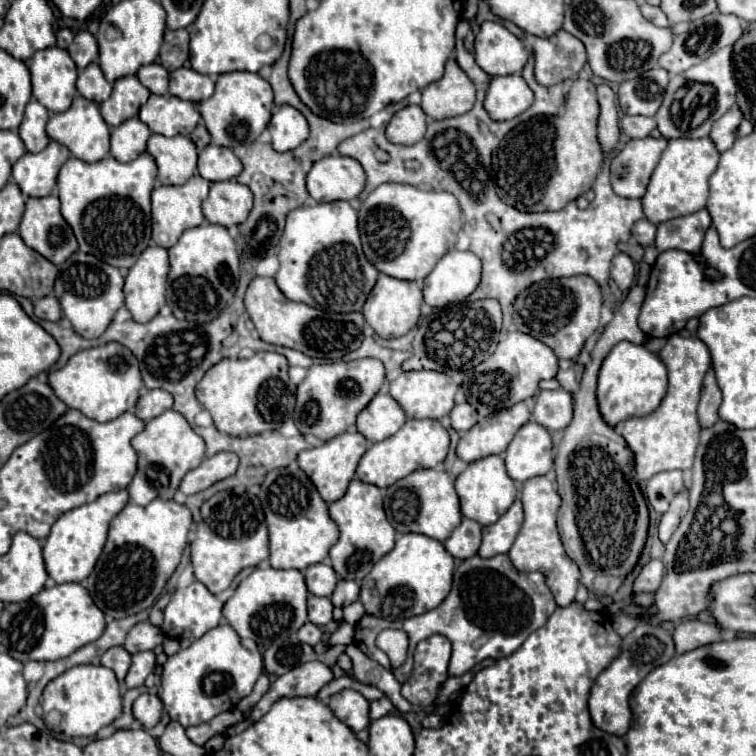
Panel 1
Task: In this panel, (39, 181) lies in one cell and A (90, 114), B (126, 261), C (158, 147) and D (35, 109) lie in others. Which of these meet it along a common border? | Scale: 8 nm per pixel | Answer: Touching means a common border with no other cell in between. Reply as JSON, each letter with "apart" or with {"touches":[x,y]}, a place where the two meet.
{"A":{"touches":[63,145]},"B":{"touches":[58,173]},"C":"apart","D":{"touches":[41,150]}}

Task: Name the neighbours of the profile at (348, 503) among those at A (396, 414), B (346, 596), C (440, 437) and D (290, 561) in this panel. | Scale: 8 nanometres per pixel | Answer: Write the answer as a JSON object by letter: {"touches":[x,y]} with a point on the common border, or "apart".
{"A":"apart","B":{"touches":[350,579]},"C":{"touches":[369,483]},"D":{"touches":[338,530]}}

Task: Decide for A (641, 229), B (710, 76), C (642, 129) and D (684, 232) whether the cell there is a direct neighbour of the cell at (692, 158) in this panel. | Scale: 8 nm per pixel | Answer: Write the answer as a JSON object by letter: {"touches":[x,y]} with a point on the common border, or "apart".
{"A":{"touches":[650,221]},"B":{"touches":[688,137]},"C":"apart","D":{"touches":[681,215]}}

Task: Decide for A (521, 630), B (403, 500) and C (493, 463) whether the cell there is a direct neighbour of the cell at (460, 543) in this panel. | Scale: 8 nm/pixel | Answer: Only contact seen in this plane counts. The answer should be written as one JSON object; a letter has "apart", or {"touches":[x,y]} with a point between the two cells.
{"A":{"touches":[467,557]},"B":{"touches":[453,530]},"C":{"touches":[473,521]}}

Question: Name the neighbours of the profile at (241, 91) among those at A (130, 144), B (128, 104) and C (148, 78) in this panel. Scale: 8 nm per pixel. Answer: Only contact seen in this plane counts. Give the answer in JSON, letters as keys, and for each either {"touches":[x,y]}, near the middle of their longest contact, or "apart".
{"A":"apart","B":"apart","C":"apart"}

